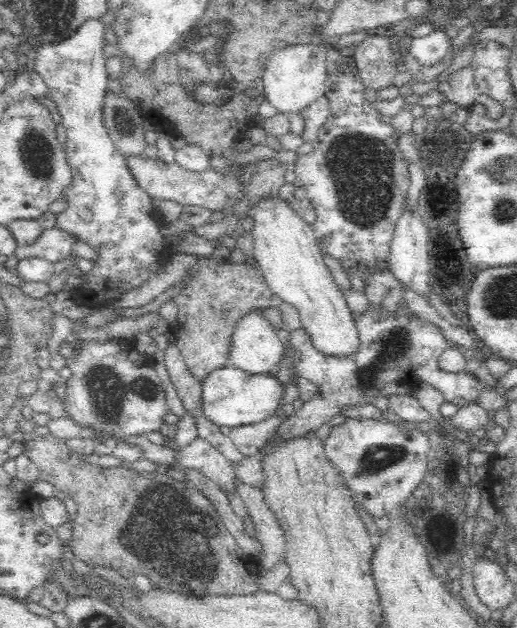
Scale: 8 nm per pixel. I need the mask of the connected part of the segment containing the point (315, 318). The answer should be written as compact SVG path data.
M281 199L265 201L255 209L252 229L254 255L260 275L282 303L291 305L299 313L301 330L309 336L313 350L322 357L337 360L357 358L363 345L356 317L347 305L345 293L333 278L331 269L314 236L311 226L291 210Z

